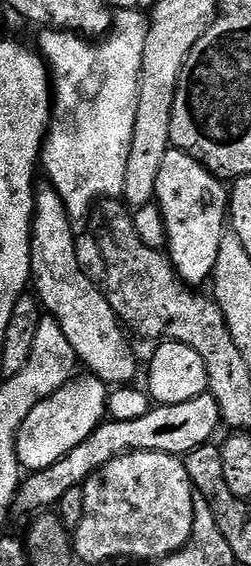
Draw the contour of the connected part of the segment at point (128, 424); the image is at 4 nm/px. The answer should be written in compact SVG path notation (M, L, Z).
M207 392L195 399L187 399L187 403L174 405L157 405L150 408L149 413L139 419L119 422L106 419L99 428L91 431L75 451L67 451L59 463L51 463L51 467L30 472L22 480L17 491L16 512L36 515L54 508L67 495L67 491L80 489L93 474L98 473L111 459L121 457L125 453L172 453L184 455L195 447L208 445L214 440L217 428L222 428L219 403Z

